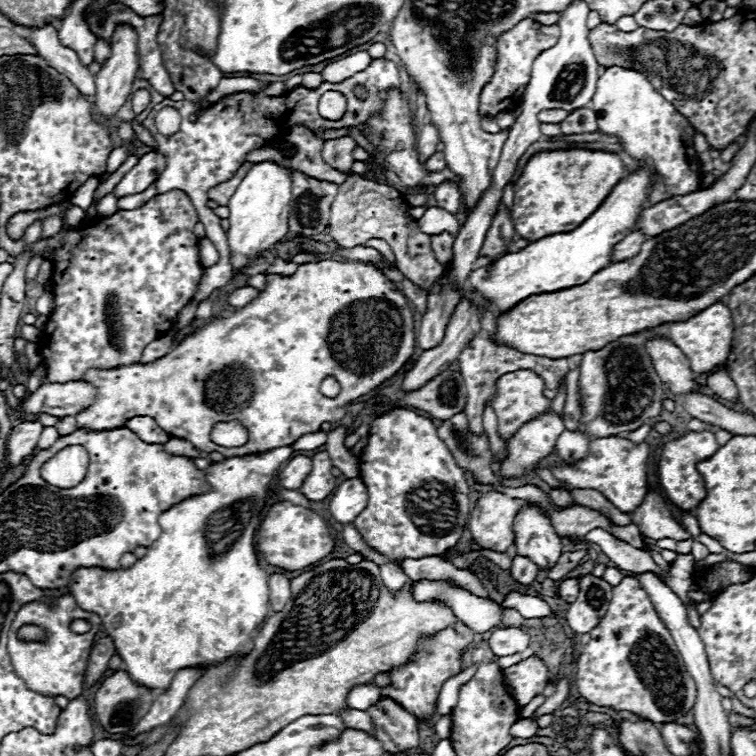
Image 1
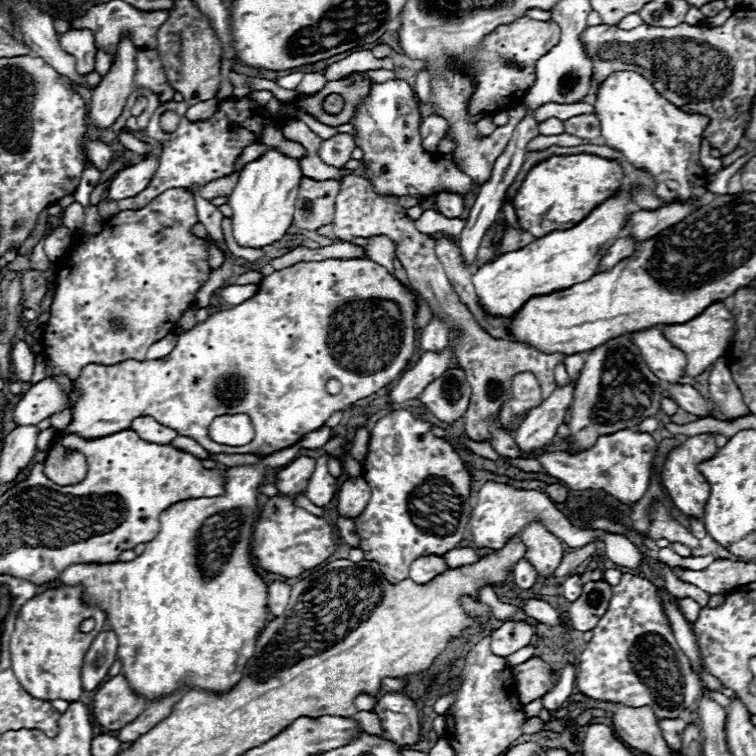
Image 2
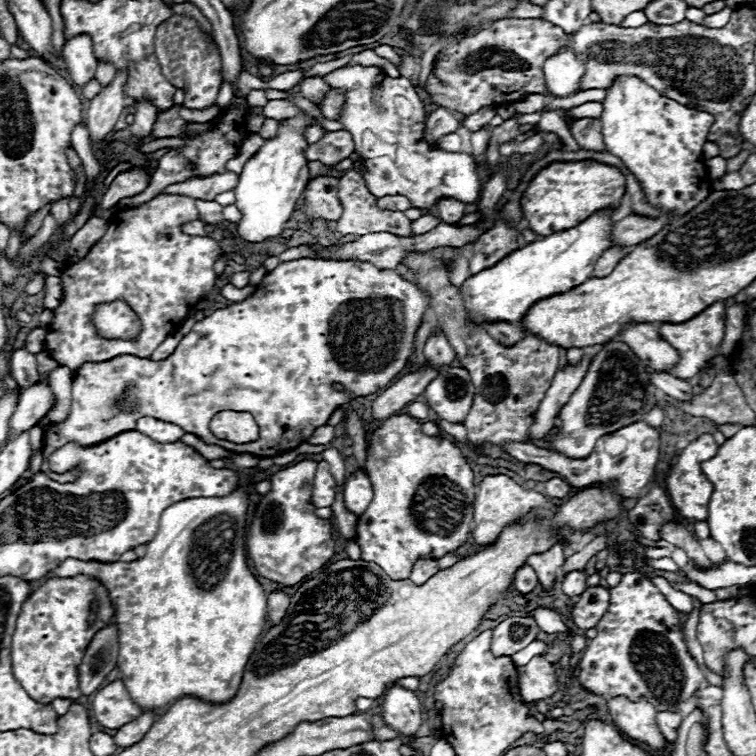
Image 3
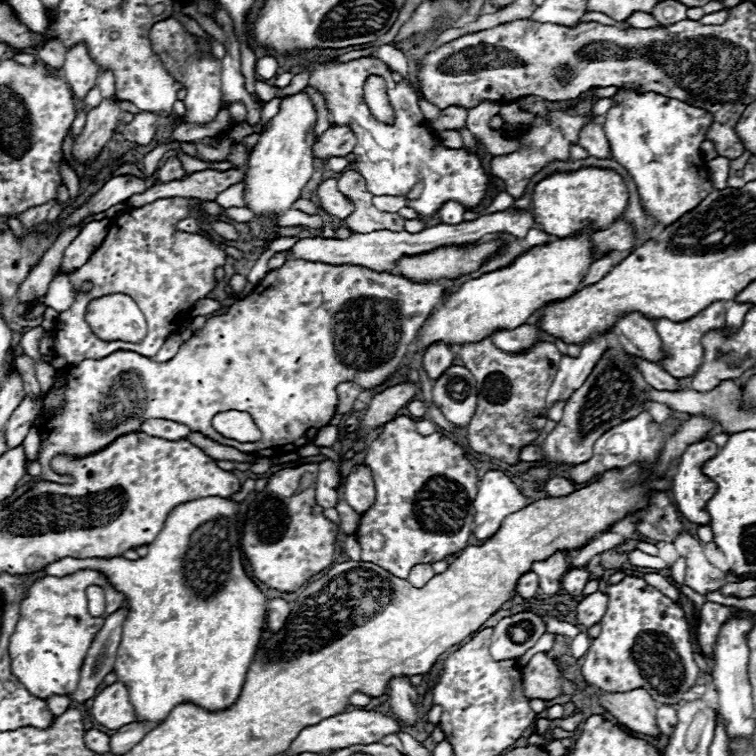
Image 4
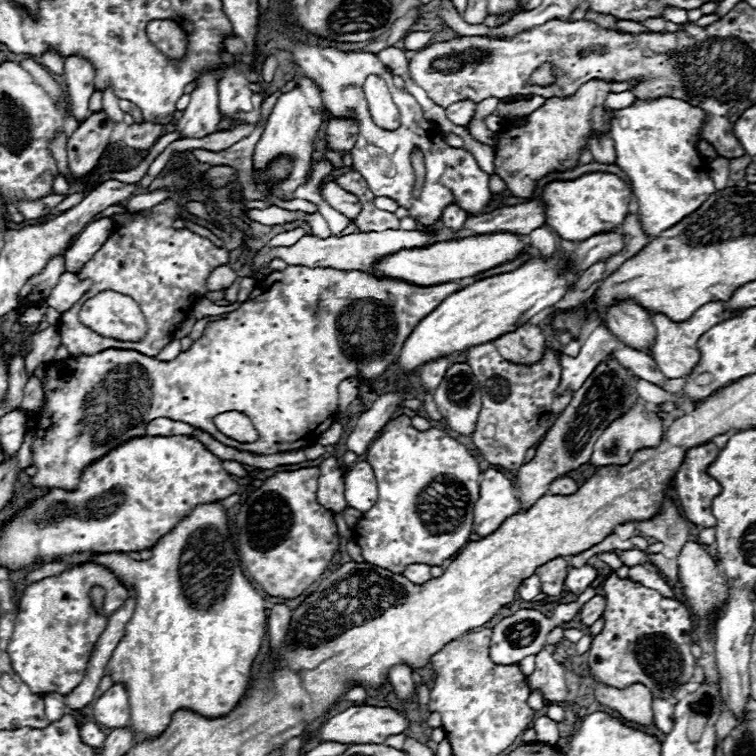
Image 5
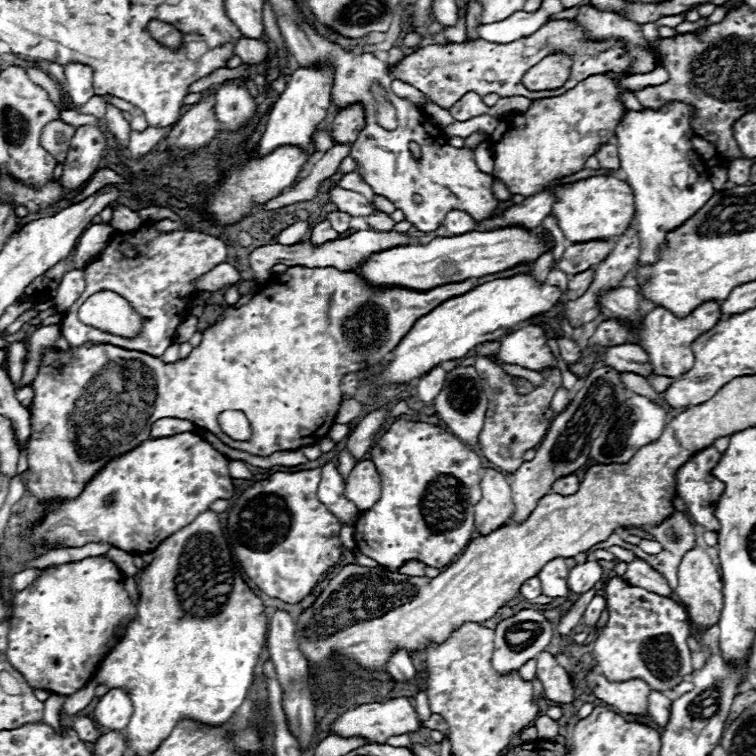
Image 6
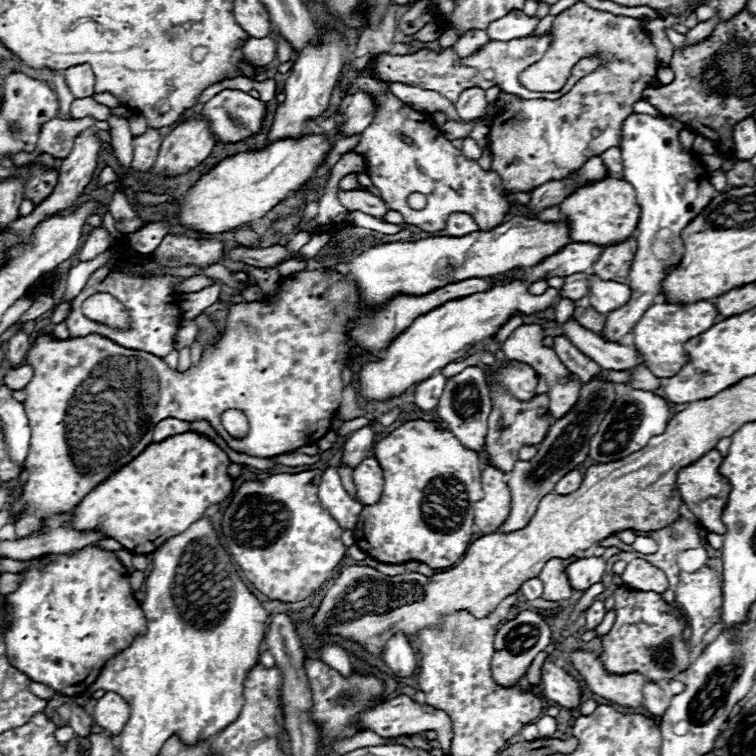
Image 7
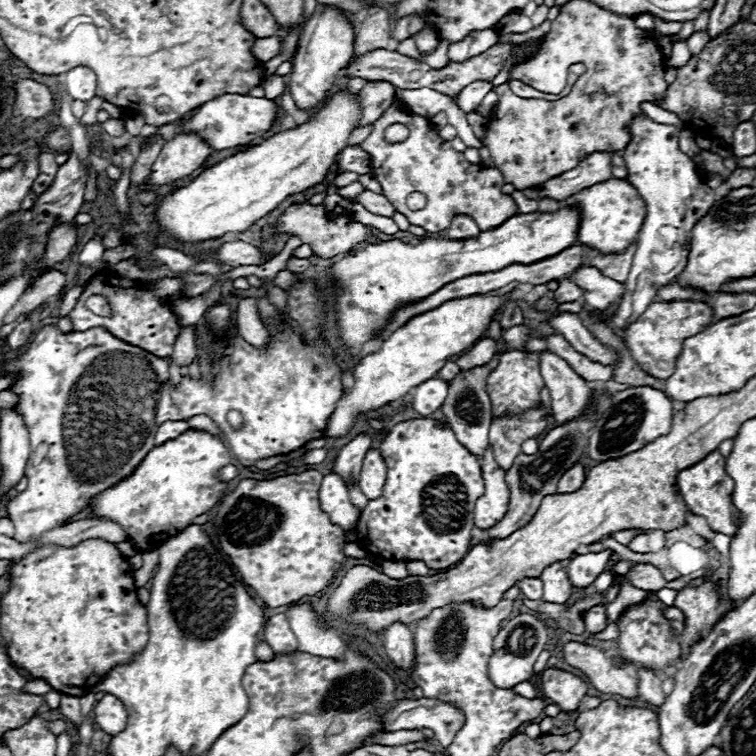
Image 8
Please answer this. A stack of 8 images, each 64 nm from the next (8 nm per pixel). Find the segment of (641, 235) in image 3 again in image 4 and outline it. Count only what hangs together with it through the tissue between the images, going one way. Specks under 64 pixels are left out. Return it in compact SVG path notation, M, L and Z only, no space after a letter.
M616 220L608 228L596 232L590 240L594 244L594 254L600 258L604 256L604 252L622 252L632 248L634 234L630 224L626 224L624 220Z

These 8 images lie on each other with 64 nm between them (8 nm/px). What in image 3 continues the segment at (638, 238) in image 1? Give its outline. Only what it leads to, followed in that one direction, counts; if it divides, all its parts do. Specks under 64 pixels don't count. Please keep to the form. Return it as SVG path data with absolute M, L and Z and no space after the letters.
M612 246L608 250L602 252L600 260L596 260L596 268L592 270L592 278L600 278L600 276L606 276L614 270L614 266L622 260L624 256L624 250L618 248L618 246Z

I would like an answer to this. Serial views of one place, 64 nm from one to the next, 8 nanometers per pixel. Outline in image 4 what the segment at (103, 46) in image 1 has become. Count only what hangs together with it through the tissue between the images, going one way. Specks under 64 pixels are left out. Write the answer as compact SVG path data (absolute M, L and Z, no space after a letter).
M100 72L98 74L98 88L102 90L102 98L114 98L114 76L110 72Z

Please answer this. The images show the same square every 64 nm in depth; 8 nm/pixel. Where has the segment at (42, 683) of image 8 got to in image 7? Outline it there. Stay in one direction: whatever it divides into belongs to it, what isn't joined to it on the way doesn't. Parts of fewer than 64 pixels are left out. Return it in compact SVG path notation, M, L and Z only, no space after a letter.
M31 682L30 690L34 695L45 700L50 700L55 695L55 691L52 688L41 683Z

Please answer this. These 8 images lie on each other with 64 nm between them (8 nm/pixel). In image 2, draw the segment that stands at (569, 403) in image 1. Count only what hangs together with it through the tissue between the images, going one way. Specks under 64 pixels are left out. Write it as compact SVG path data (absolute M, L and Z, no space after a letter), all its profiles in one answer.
M592 350L577 353L577 354L568 354L564 360L566 360L566 370L568 370L568 374L570 374L570 378L576 378L576 374L582 370L582 366L584 366L584 360L586 360L586 356Z

